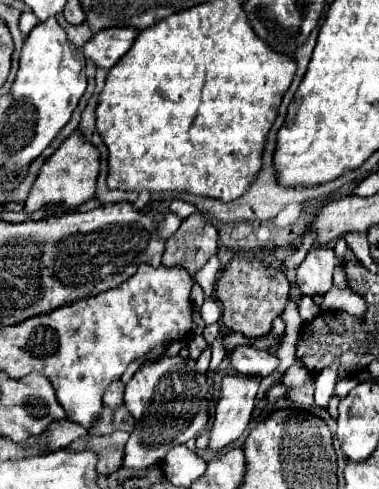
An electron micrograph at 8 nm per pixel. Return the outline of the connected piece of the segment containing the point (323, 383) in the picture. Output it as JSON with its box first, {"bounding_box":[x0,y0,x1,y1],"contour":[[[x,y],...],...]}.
{"bounding_box":[316,365,338,409],"contour":[[[336,365],[332,367],[326,367],[318,379],[316,379],[316,405],[320,409],[326,409],[328,407],[328,401],[332,397],[332,391],[334,391],[334,385],[338,383],[338,377],[336,377]]]}

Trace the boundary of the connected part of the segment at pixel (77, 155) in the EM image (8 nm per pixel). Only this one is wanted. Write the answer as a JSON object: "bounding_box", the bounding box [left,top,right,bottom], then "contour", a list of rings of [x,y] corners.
{"bounding_box":[24,131,100,213],"contour":[[[74,131],[40,167],[40,173],[26,199],[24,211],[32,213],[38,209],[52,209],[56,205],[62,205],[66,209],[80,207],[84,201],[94,197],[98,173],[100,173],[100,151],[90,141],[86,141],[86,137],[80,131]]]}

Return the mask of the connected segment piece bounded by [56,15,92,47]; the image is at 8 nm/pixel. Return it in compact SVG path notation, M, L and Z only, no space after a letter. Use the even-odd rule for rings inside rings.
M56 15L56 19L58 19L58 23L66 29L66 33L68 33L68 39L76 45L76 47L82 47L90 37L92 37L92 31L90 31L90 27L88 27L88 23L82 23L82 25L78 25L78 27L74 27L74 25L68 25L66 23L66 19L62 17L62 15Z

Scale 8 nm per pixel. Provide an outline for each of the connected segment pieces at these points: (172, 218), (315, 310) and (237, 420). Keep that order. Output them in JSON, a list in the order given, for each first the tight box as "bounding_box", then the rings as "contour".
[{"bounding_box":[158,211,182,239],"contour":[[[170,211],[170,213],[164,217],[164,221],[158,223],[158,233],[160,233],[160,237],[162,237],[162,239],[168,239],[168,237],[180,227],[180,223],[182,223],[182,217],[178,217],[176,213]]]},{"bounding_box":[300,295,320,323],"contour":[[[302,295],[302,299],[300,299],[300,315],[302,315],[302,319],[306,323],[310,323],[318,313],[320,313],[320,307],[312,301],[312,297]]]},{"bounding_box":[208,377,258,451],"contour":[[[224,377],[222,395],[216,403],[214,421],[210,427],[208,449],[222,451],[230,443],[234,443],[252,419],[254,397],[258,391],[258,377]]]}]

